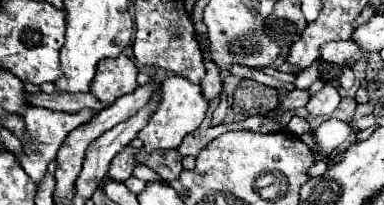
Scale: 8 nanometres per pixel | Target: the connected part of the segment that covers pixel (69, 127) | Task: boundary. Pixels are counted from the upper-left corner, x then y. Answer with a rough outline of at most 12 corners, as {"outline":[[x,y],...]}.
{"outline":[[27,106],[23,119],[32,144],[18,156],[32,180],[42,180],[74,128],[92,108],[68,114]]}

